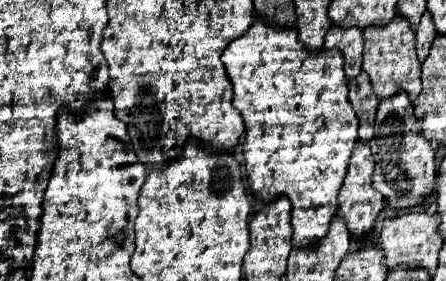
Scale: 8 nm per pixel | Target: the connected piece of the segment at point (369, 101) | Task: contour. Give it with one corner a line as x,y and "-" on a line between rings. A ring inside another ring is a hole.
360,72
358,78
350,82
350,104
360,120
360,140
368,142
374,134
374,120
376,120
376,108
380,100
372,92
370,78
366,72

